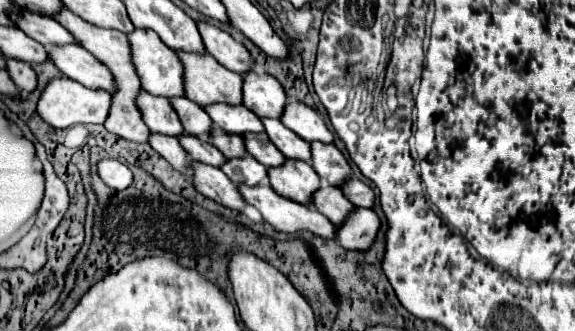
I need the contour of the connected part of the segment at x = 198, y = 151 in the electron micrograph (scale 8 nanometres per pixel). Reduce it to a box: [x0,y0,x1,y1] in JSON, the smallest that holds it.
[180,136,228,168]

